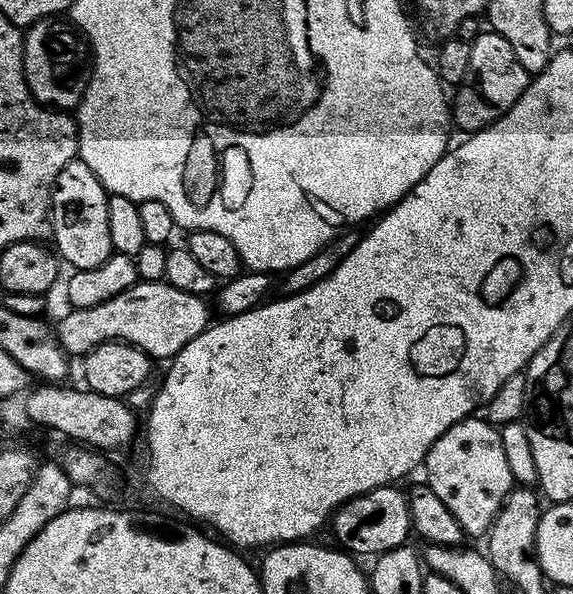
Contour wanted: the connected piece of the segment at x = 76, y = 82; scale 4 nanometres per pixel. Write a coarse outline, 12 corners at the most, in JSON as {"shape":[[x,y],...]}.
{"shape":[[69,19],[24,32],[26,85],[39,104],[74,110],[92,52]]}

